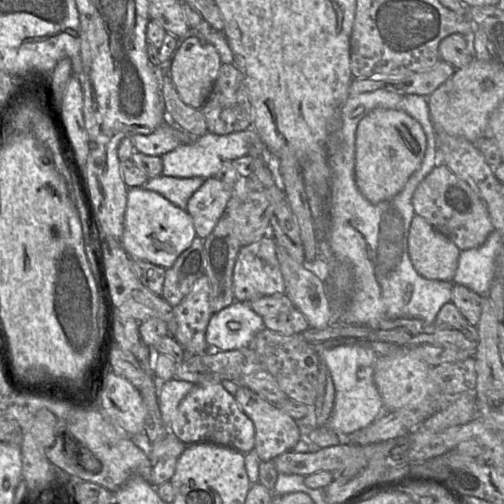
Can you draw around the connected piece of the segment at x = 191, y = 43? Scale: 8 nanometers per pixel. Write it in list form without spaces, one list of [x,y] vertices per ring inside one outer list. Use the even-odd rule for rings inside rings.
[[[190,35],[177,47],[169,62],[170,76],[182,101],[195,109],[201,109],[218,77],[221,59],[216,48],[202,35]]]

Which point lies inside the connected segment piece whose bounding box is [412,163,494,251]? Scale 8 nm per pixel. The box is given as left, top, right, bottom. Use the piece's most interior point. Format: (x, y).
(449, 204)

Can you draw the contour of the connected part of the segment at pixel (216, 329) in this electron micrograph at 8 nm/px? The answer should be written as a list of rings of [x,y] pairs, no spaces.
[[[234,301],[212,314],[205,339],[213,350],[248,348],[254,336],[264,327],[264,320],[251,309],[249,302]]]

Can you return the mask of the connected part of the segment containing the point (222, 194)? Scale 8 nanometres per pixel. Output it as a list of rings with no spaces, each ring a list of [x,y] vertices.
[[[216,177],[204,180],[187,202],[186,211],[193,220],[196,236],[205,239],[224,214],[234,194],[234,186]]]

